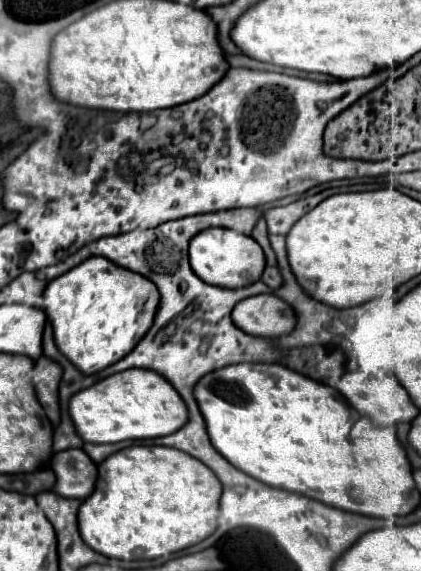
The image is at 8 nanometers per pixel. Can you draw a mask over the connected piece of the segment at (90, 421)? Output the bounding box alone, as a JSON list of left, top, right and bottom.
[70,369,188,445]

